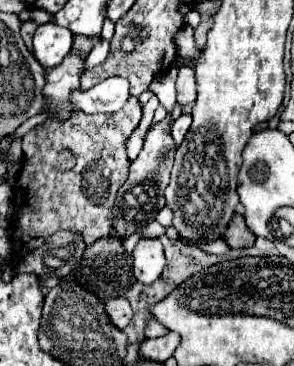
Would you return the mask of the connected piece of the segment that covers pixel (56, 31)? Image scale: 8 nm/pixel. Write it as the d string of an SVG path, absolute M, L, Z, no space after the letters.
M53 21L39 25L33 35L33 53L45 69L59 65L69 55L71 45L73 33Z

